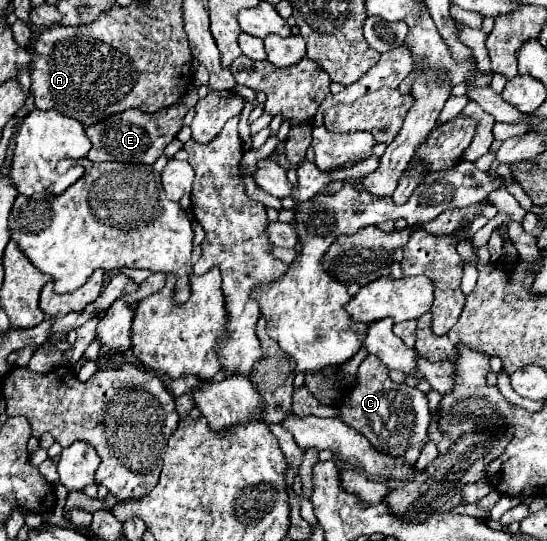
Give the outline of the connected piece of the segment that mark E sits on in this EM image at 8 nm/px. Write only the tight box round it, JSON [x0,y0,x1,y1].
[85,90,199,164]

